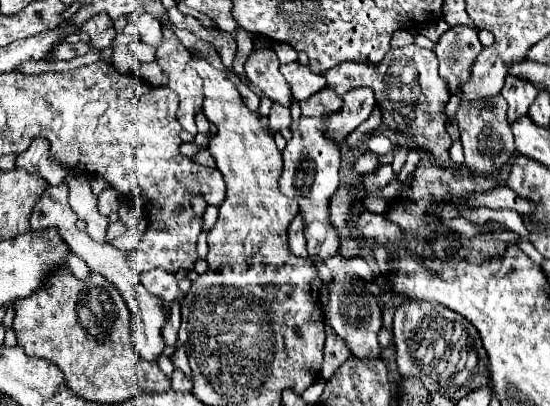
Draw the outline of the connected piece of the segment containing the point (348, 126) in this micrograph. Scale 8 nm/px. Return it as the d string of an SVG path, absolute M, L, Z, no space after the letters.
M359 87L343 95L343 109L337 115L327 115L325 117L325 127L329 129L329 137L333 141L343 143L343 139L355 131L373 111L375 107L375 93L369 87Z

